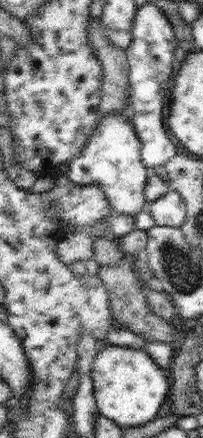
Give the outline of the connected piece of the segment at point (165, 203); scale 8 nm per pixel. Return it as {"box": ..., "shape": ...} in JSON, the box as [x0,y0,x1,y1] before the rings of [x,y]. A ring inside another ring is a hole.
{"box":[150,189,186,227],"shape":[[[171,189],[152,201],[150,214],[158,226],[181,227],[186,216],[186,204],[180,193]]]}

